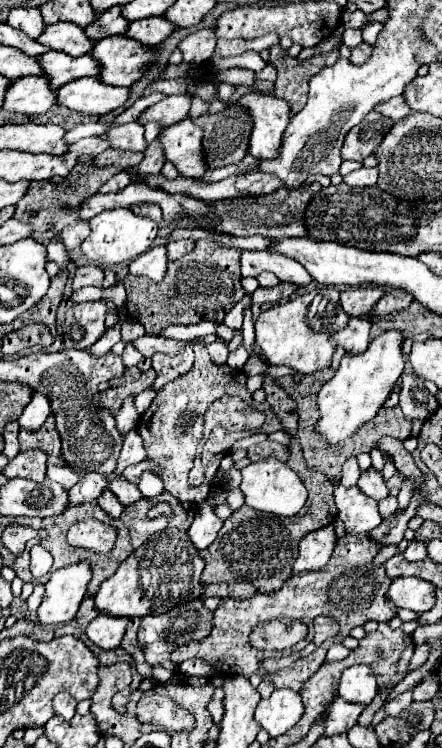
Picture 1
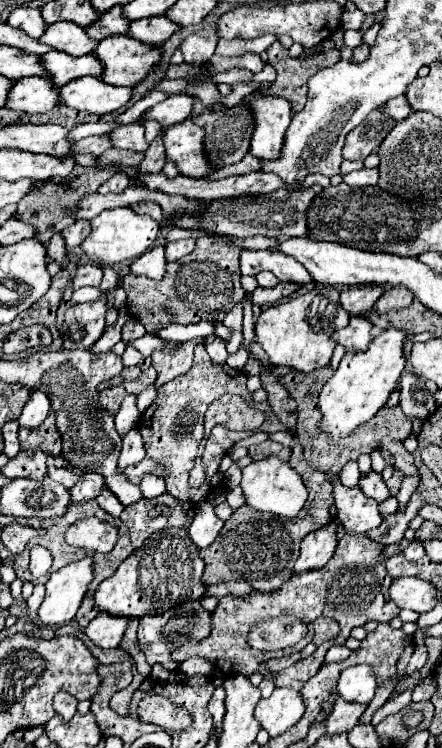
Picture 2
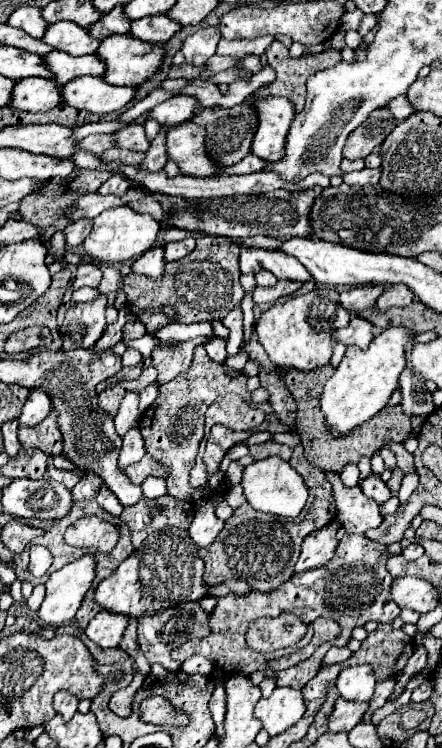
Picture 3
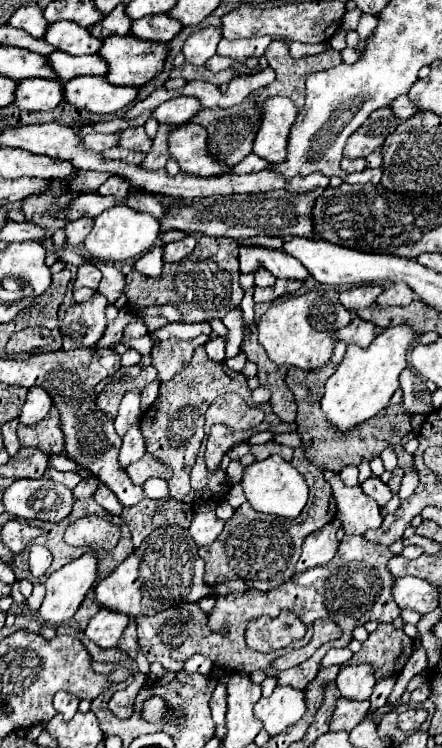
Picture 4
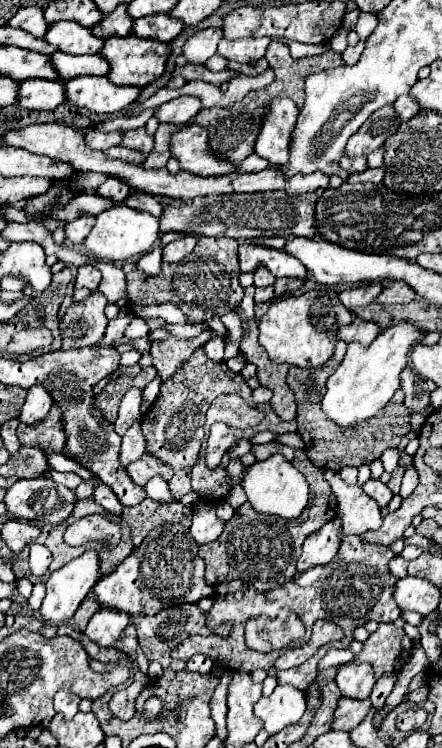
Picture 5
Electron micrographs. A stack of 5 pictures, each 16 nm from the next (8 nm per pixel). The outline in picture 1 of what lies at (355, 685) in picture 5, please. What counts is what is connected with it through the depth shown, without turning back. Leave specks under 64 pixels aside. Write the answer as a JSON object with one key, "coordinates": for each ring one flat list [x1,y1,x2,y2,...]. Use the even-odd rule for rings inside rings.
{"coordinates":[[350,666,342,672,338,696,346,702,356,702,362,706,370,706,378,694,378,684,370,666]]}

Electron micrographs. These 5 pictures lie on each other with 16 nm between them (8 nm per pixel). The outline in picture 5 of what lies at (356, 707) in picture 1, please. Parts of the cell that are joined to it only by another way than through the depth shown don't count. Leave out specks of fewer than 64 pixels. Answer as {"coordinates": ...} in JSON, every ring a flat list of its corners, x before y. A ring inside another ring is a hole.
{"coordinates":[[340,698,336,712,334,712,334,720,332,720,332,730,350,732,352,728,356,728,366,718,368,712,370,712,370,700]]}

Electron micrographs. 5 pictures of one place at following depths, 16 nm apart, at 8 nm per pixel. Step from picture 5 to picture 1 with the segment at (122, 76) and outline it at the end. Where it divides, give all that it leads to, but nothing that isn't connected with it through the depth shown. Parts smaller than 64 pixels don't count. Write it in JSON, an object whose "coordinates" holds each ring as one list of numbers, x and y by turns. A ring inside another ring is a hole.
{"coordinates":[[106,36,94,44,90,50,90,56,100,64,98,80,102,84,110,86,130,86,134,80,138,80,144,72,144,66,156,60,154,48,144,48,142,44,136,44,134,40,128,40,126,36]]}

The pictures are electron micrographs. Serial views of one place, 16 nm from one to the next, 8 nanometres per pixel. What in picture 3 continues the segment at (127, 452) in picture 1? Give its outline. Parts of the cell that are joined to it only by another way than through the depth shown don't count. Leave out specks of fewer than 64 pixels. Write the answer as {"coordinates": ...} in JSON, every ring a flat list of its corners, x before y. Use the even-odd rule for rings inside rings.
{"coordinates":[[138,426,130,428,128,434,124,436,124,444,122,444,122,450,120,450,120,458,118,458,118,466,120,470,124,470,126,466,142,460,146,454,144,450,144,440,142,440,142,434,138,430]]}

